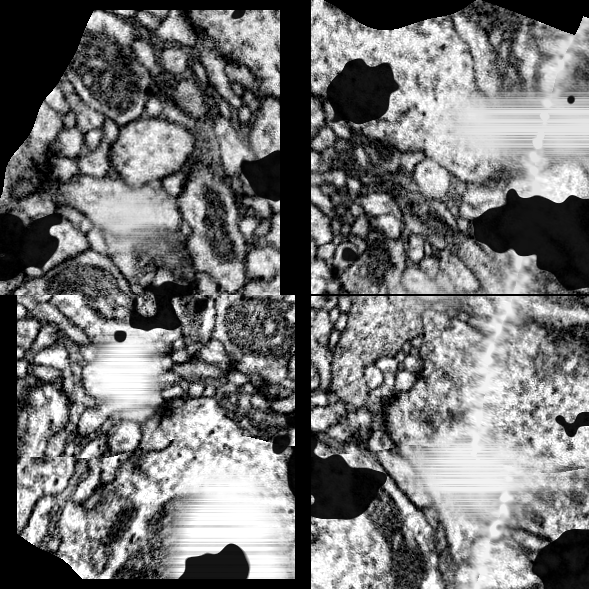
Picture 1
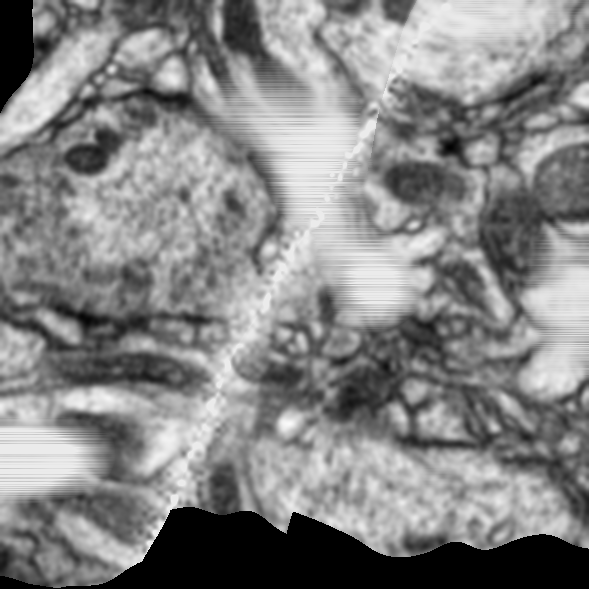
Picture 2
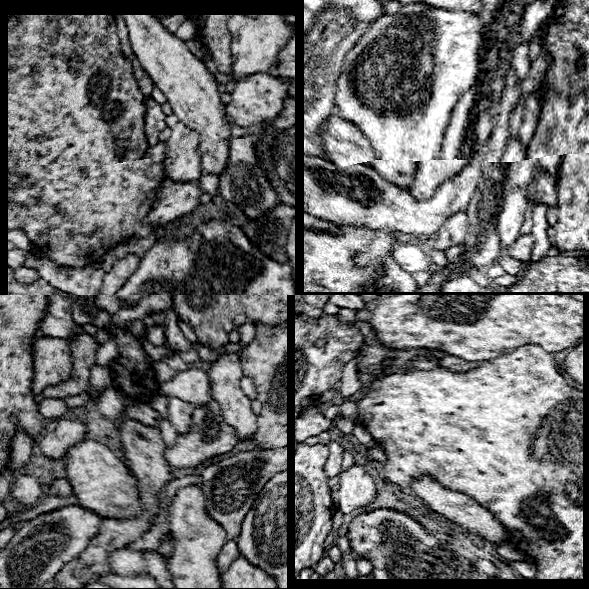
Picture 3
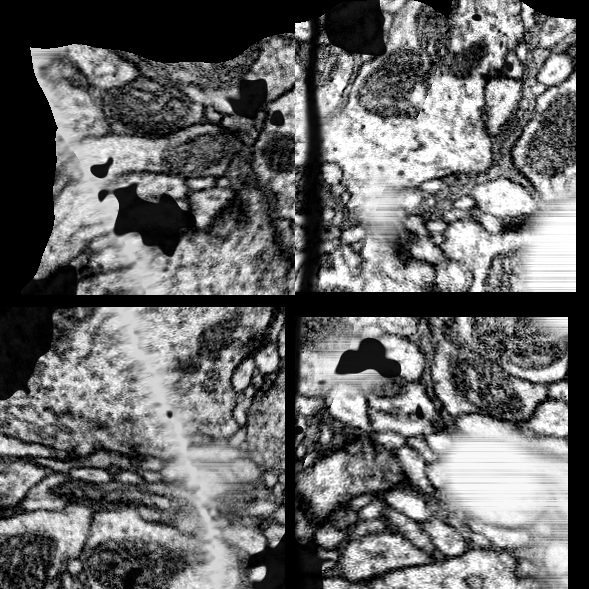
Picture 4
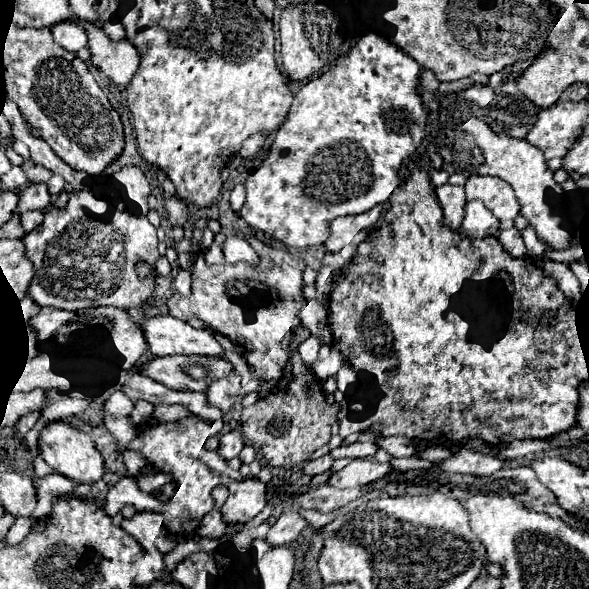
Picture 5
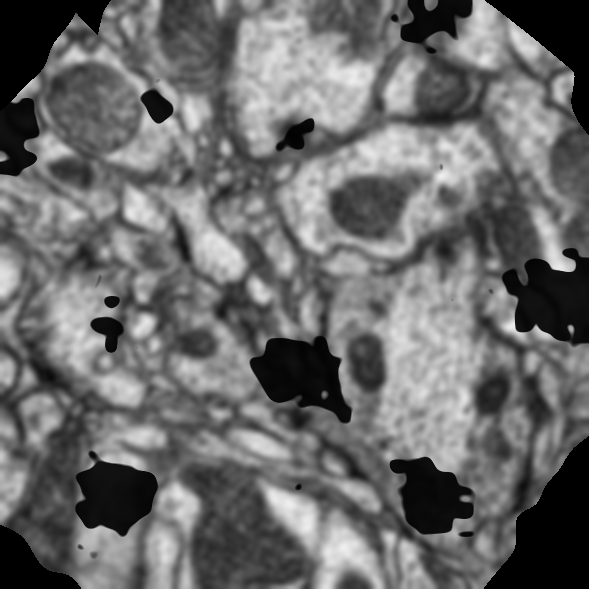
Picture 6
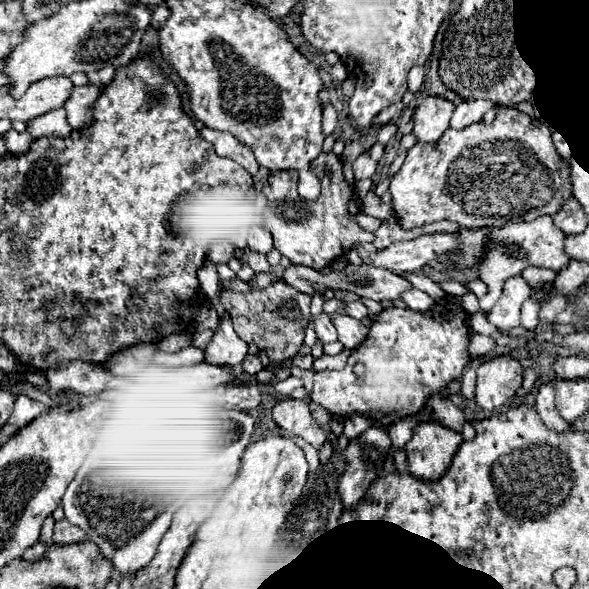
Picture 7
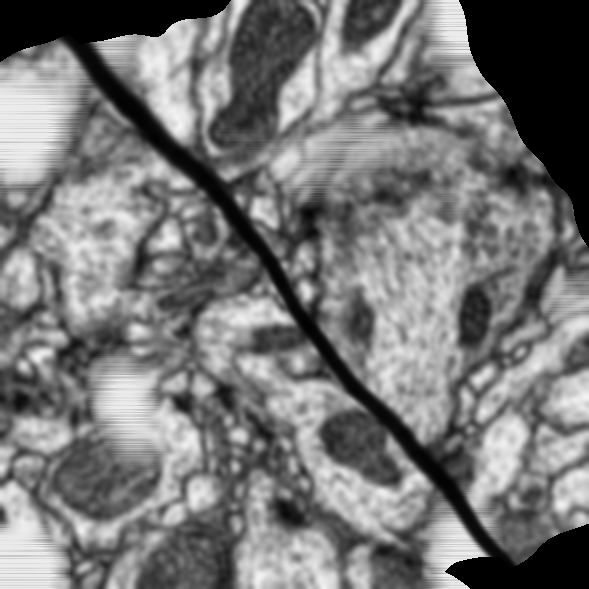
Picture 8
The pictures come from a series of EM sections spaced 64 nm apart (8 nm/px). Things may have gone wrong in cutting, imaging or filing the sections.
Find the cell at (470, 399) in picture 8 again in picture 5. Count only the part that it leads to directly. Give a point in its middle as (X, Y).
(451, 200)

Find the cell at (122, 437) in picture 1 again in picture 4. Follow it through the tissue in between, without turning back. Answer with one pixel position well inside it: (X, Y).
(503, 93)

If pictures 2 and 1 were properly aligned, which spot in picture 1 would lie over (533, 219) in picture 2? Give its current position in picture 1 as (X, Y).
(139, 279)

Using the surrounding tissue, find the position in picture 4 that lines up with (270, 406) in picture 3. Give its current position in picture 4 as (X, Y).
(372, 283)

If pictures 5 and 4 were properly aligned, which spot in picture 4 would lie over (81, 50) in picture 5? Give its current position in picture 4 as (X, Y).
(541, 87)

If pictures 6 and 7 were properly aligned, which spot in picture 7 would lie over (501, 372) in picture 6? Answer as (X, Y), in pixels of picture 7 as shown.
(43, 166)

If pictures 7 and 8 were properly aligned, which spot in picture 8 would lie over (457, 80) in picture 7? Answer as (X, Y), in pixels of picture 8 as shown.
(193, 545)

